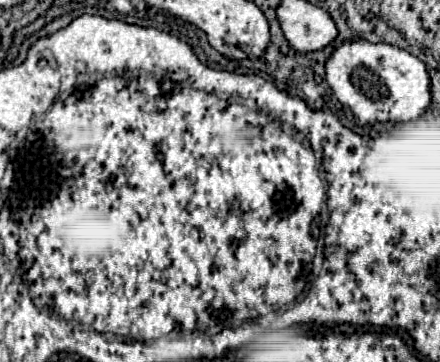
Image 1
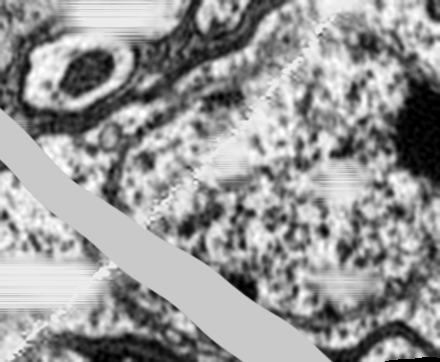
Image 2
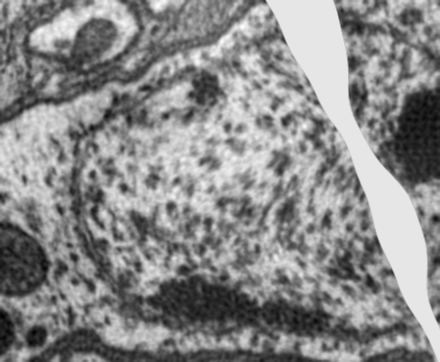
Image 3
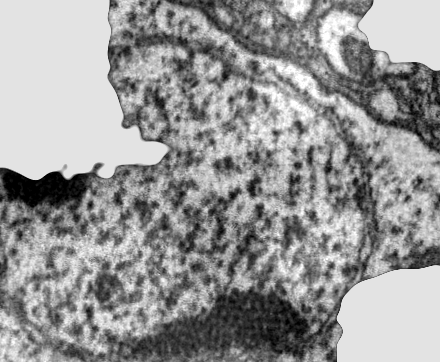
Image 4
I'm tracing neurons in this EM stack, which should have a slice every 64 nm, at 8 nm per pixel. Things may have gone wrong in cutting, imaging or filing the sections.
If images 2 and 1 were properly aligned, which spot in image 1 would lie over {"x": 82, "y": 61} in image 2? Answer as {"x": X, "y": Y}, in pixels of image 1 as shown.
{"x": 366, "y": 66}

